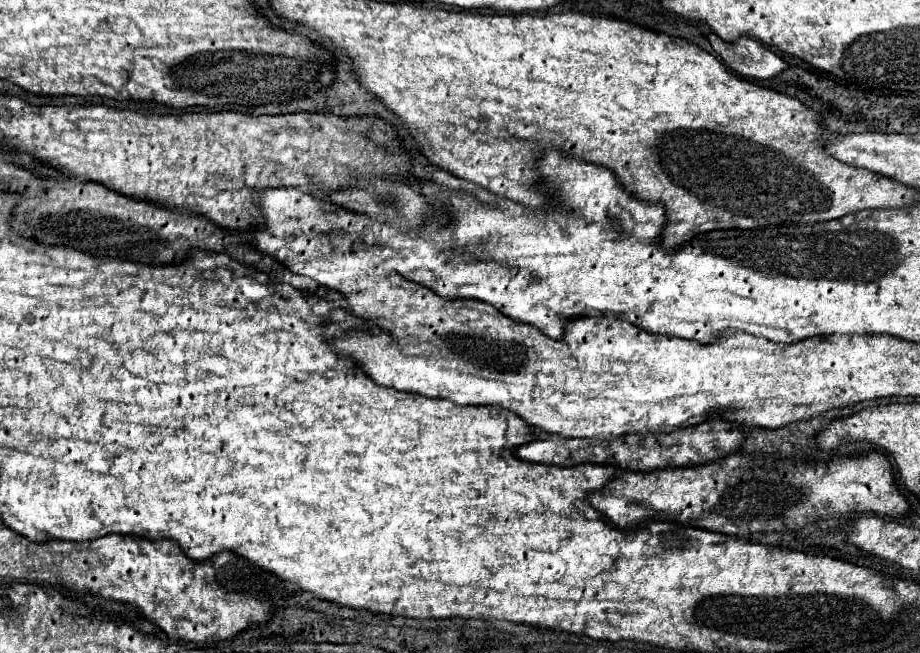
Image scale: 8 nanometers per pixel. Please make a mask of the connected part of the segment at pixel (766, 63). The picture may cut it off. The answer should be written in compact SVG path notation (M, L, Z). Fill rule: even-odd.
M711 34L709 42L723 62L739 76L767 80L787 68L781 56L753 38L741 36L737 42L725 42L717 34Z

